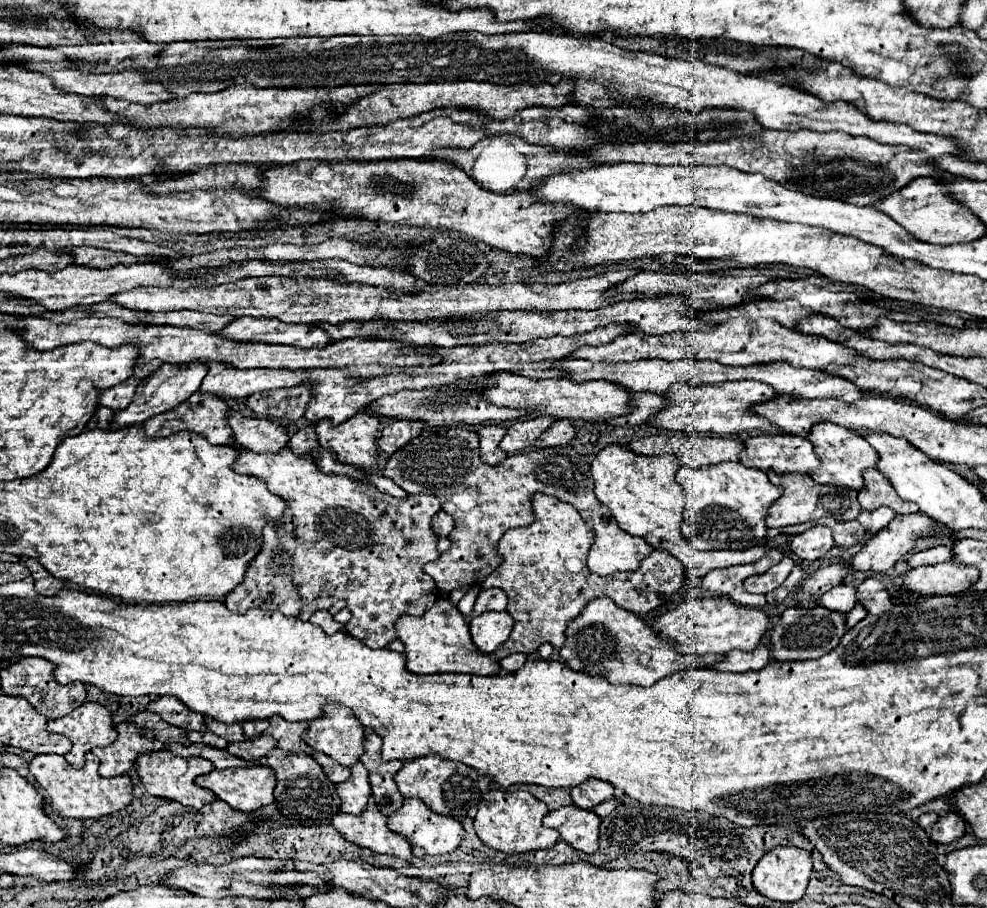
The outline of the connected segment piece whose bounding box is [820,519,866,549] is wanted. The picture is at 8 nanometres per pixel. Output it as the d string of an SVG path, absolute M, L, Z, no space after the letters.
M822 519L822 525L828 525L834 531L834 541L838 547L848 549L856 543L862 543L866 539L866 531L858 521L836 521L836 519Z

